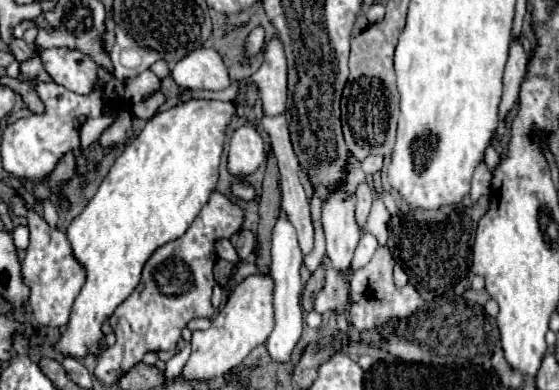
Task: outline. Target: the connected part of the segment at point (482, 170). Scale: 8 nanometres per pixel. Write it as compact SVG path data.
M482 160L474 172L474 178L472 178L472 190L470 190L470 196L472 200L476 202L482 194L488 194L490 192L490 180L492 180L492 172L488 170L486 162Z

